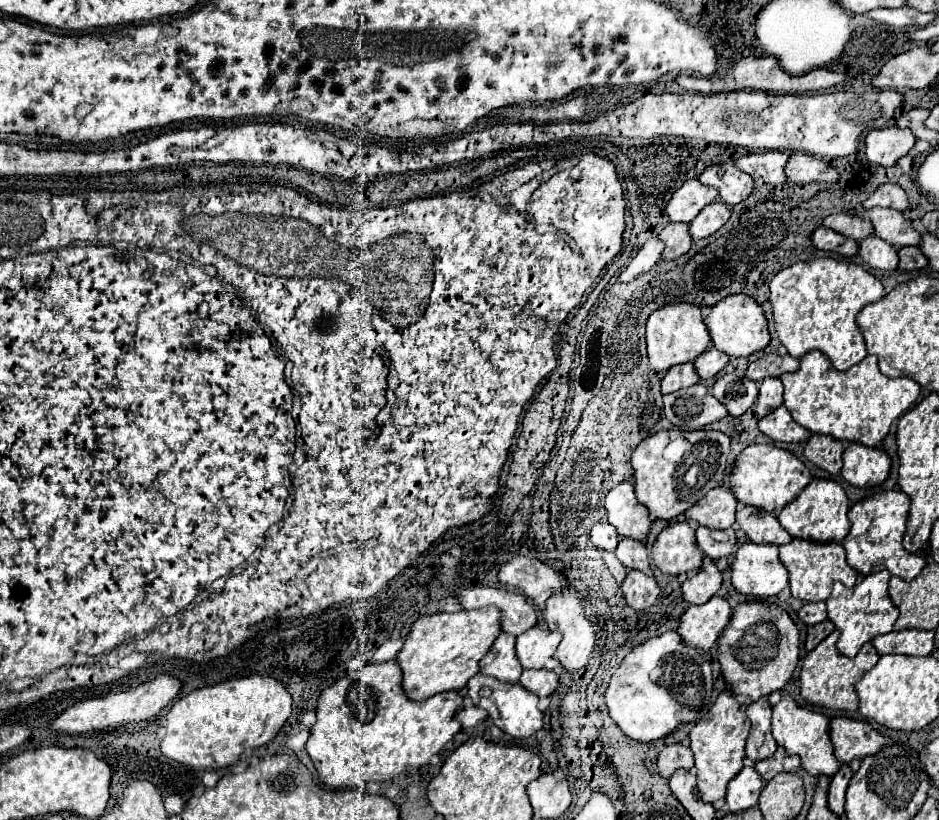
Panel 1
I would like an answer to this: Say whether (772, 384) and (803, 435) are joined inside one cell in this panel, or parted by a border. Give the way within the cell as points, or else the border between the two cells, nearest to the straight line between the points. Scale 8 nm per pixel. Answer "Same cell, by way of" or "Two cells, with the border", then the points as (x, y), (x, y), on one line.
Two cells, with the border (759, 419), (766, 417), (769, 413), (772, 413), (773, 411), (775, 411), (775, 409), (778, 409), (781, 405), (784, 404)

